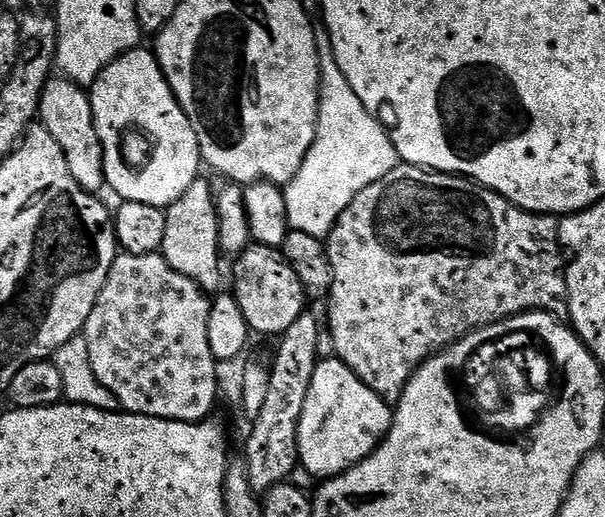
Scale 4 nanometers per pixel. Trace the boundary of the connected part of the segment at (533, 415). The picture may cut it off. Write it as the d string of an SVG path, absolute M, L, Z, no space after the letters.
M514 328L514 332L498 332L490 340L478 340L462 364L450 372L450 396L454 396L454 408L462 416L462 424L474 432L474 436L490 436L490 440L526 440L534 428L542 428L546 416L554 416L554 408L566 400L566 380L568 368L562 368L562 358L550 348L550 340L534 328Z

